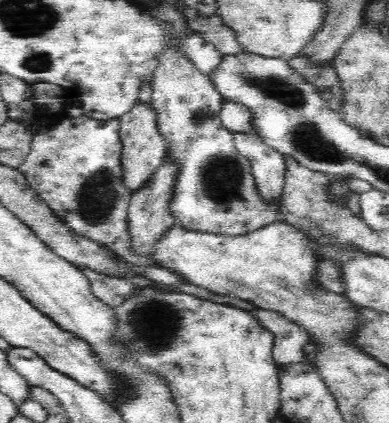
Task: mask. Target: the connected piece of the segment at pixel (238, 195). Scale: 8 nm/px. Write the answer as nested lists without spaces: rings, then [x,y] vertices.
[[[168,53],[161,63],[162,66],[157,70],[156,80],[152,85],[154,93],[153,103],[150,106],[156,114],[158,132],[165,141],[166,160],[169,160],[175,168],[169,212],[177,221],[177,225],[194,233],[240,237],[277,220],[281,221],[281,212],[278,215],[276,207],[270,207],[270,203],[262,203],[258,196],[250,160],[236,149],[236,134],[223,125],[221,112],[224,101],[220,93],[217,93],[210,84],[209,75],[198,72],[178,53]]]

